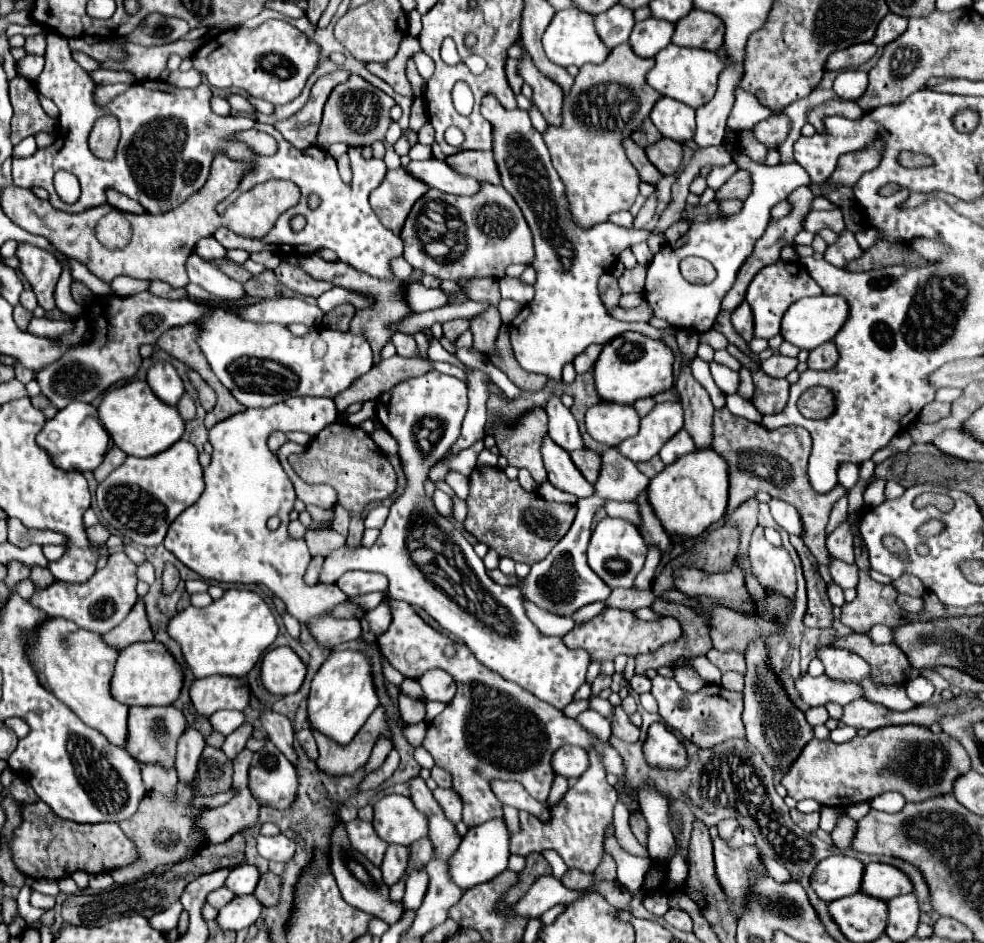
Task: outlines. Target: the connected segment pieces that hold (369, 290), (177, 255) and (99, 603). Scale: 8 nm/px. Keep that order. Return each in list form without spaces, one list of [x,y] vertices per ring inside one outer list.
[[[317,253],[315,255],[305,255],[301,259],[301,265],[303,265],[303,269],[307,273],[311,273],[311,277],[319,277],[319,279],[331,281],[331,283],[335,283],[339,287],[345,287],[349,291],[355,291],[355,293],[359,293],[363,297],[373,299],[373,305],[369,309],[365,309],[365,315],[355,315],[351,319],[351,327],[349,329],[353,333],[363,333],[367,337],[367,341],[369,341],[369,345],[373,349],[373,365],[379,365],[381,363],[381,349],[391,341],[391,337],[395,333],[395,331],[391,331],[391,325],[413,313],[411,307],[405,301],[405,285],[411,283],[411,281],[421,281],[423,279],[423,271],[415,269],[409,281],[403,281],[399,277],[379,279],[379,277],[369,277],[367,273],[361,273],[357,269],[351,269],[351,265],[347,265],[343,261],[325,261]]]
[[[223,153],[215,155],[213,163],[211,163],[209,179],[202,189],[191,195],[183,205],[179,205],[173,211],[163,213],[163,215],[123,213],[125,219],[133,227],[133,241],[123,249],[113,249],[113,251],[103,247],[95,237],[97,221],[103,215],[107,215],[109,211],[115,211],[107,203],[99,205],[95,209],[89,209],[87,213],[71,215],[71,213],[63,213],[63,211],[53,209],[49,201],[37,199],[31,193],[31,189],[9,185],[1,191],[1,209],[21,229],[25,229],[33,235],[43,235],[45,239],[49,239],[49,243],[55,249],[59,249],[63,255],[73,257],[73,259],[81,261],[83,265],[87,265],[87,269],[105,283],[111,283],[119,275],[127,275],[133,279],[149,279],[149,281],[161,279],[161,281],[169,283],[171,287],[185,287],[189,281],[187,281],[183,263],[191,255],[193,247],[197,245],[199,239],[213,237],[213,233],[219,227],[223,227],[223,221],[219,221],[219,213],[215,211],[213,205],[223,201],[241,183],[243,175],[247,175],[249,169],[251,169],[251,165],[245,161],[229,159]]]
[[[117,551],[113,553],[105,567],[97,569],[97,573],[91,577],[91,581],[83,585],[71,585],[71,583],[53,583],[49,589],[43,589],[39,595],[31,597],[31,603],[51,617],[63,617],[73,623],[77,623],[83,629],[91,629],[95,633],[107,633],[113,627],[117,627],[131,607],[137,603],[137,593],[135,593],[137,577],[135,577],[135,563],[123,553]]]

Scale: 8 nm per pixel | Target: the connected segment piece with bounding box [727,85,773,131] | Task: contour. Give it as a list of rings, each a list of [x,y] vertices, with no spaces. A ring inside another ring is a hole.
[[[737,85],[735,103],[733,103],[733,109],[727,117],[727,127],[733,131],[753,129],[759,121],[765,121],[771,115],[773,115],[771,109],[767,109],[765,105],[759,105],[757,97],[753,97],[749,91],[745,91]]]

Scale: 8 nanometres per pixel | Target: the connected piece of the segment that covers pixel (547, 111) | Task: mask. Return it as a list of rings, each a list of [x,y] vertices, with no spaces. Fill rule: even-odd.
[[[525,53],[519,65],[519,73],[533,87],[533,103],[543,113],[547,125],[561,125],[561,107],[563,107],[563,93],[561,89],[543,77],[539,69],[535,69],[531,57]]]

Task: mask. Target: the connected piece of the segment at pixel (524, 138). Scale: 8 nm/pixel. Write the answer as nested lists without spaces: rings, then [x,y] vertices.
[[[493,95],[483,97],[481,113],[487,121],[491,121],[495,125],[495,149],[493,149],[493,153],[495,153],[495,161],[499,161],[501,183],[507,189],[507,193],[517,201],[517,205],[521,207],[521,211],[525,215],[525,221],[527,221],[527,225],[533,233],[533,241],[535,241],[535,259],[531,263],[531,267],[537,273],[535,299],[529,305],[525,305],[521,309],[521,313],[509,325],[511,347],[513,347],[513,353],[515,353],[515,359],[519,361],[519,365],[525,371],[545,375],[551,377],[551,379],[561,379],[563,365],[573,361],[579,353],[583,353],[593,343],[603,345],[603,343],[611,341],[613,337],[617,337],[619,333],[625,333],[625,331],[639,331],[639,333],[645,333],[647,337],[655,337],[655,339],[661,339],[663,333],[675,333],[675,329],[659,331],[659,329],[651,327],[649,323],[623,323],[623,321],[617,321],[617,319],[609,317],[607,309],[601,303],[599,291],[597,291],[597,281],[599,281],[601,273],[611,272],[619,258],[619,253],[625,247],[631,247],[639,241],[645,241],[649,237],[649,233],[643,231],[643,229],[641,231],[623,229],[623,227],[617,227],[609,221],[597,223],[589,229],[579,227],[573,221],[573,215],[569,211],[565,185],[559,179],[555,167],[551,165],[547,145],[545,145],[543,137],[531,125],[529,115],[521,109],[507,113]]]

